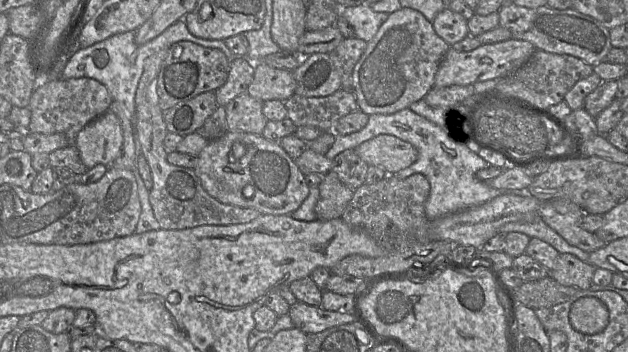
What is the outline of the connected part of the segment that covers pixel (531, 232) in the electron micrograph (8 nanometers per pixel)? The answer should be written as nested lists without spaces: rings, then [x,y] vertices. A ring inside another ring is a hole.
[[[537,217],[533,222],[507,223],[500,229],[499,233],[506,235],[509,232],[520,232],[530,238],[538,238],[555,248],[560,254],[571,254],[583,262],[589,262],[590,253],[570,245],[563,237],[549,227],[541,217]]]

